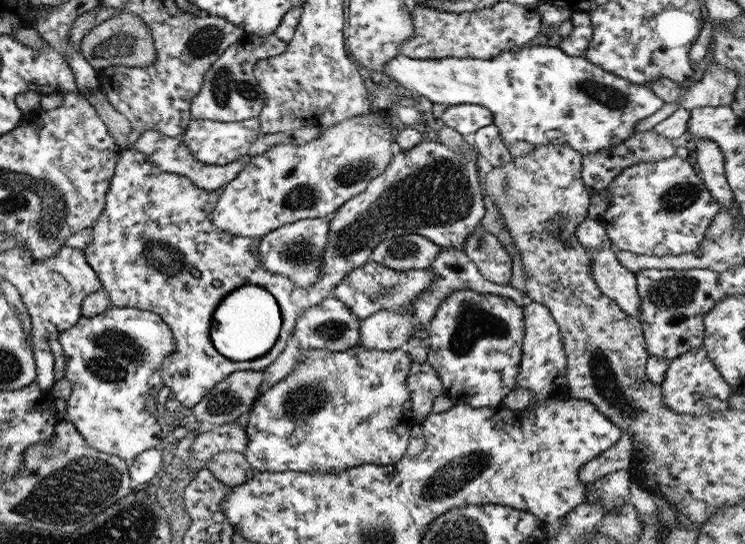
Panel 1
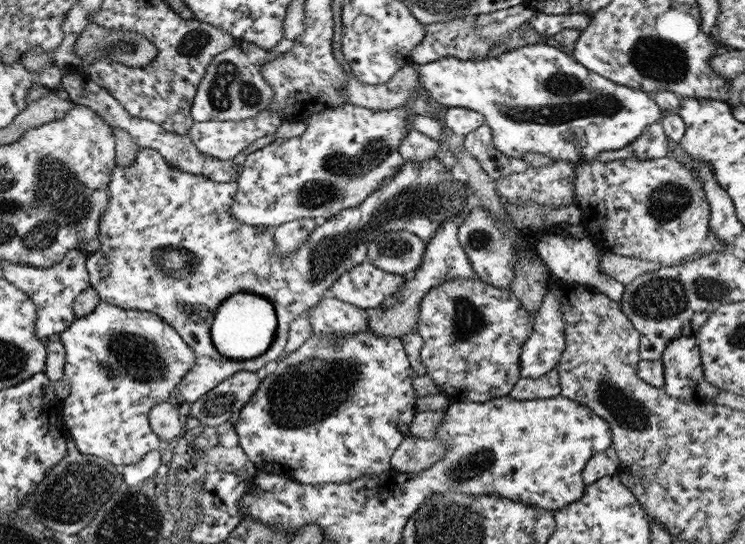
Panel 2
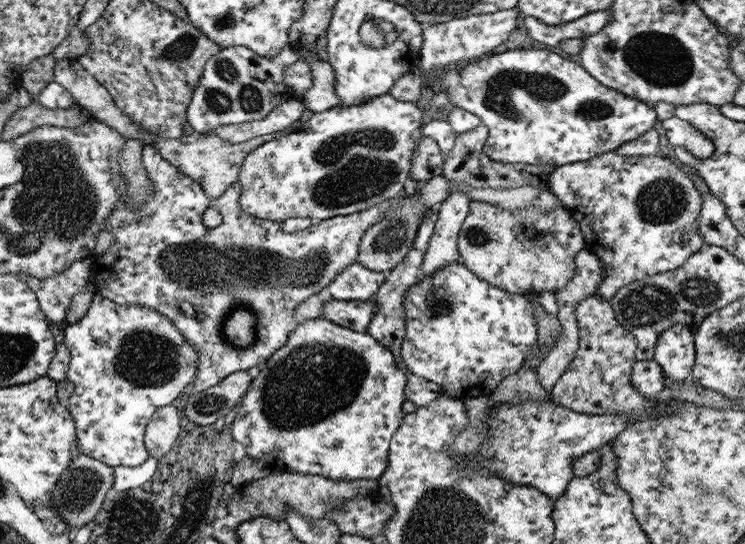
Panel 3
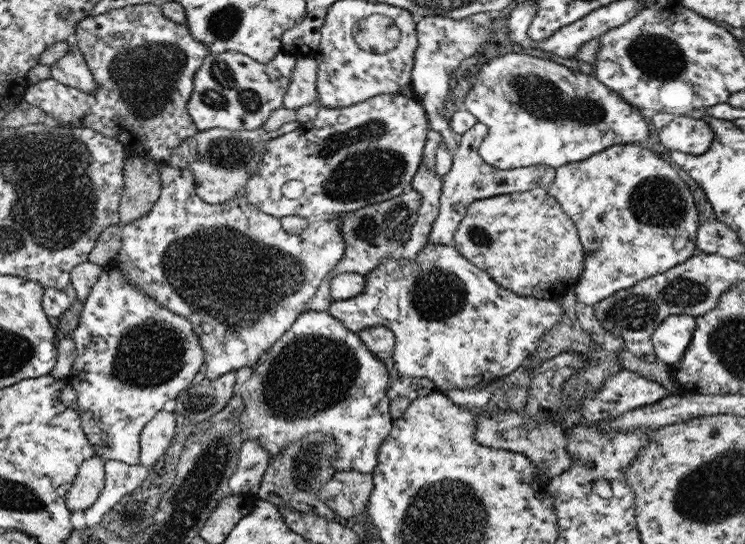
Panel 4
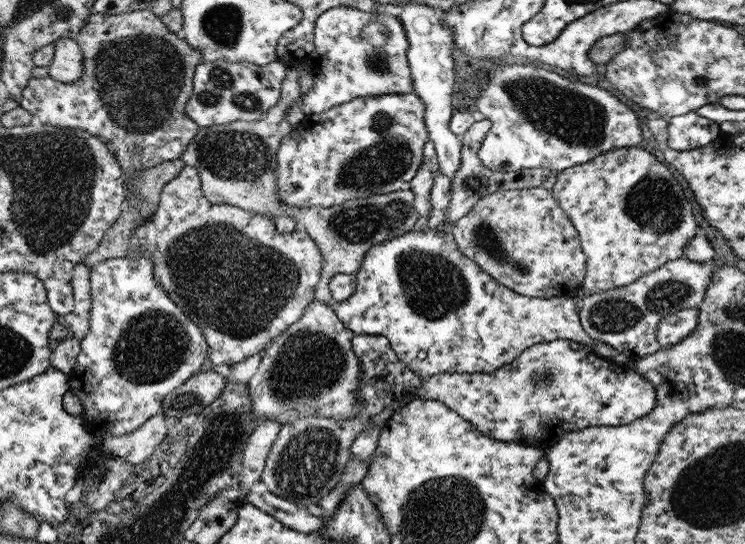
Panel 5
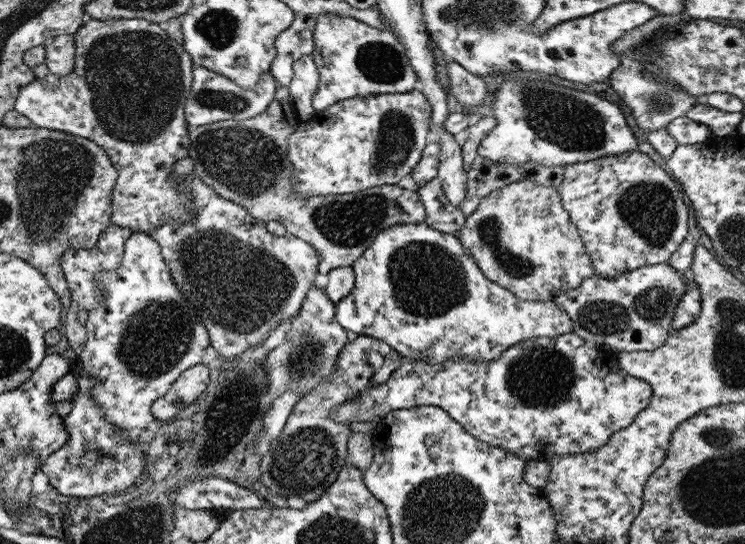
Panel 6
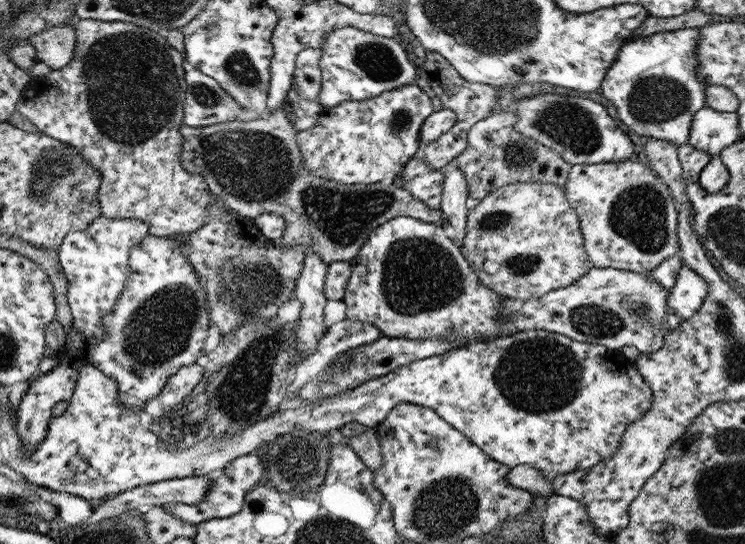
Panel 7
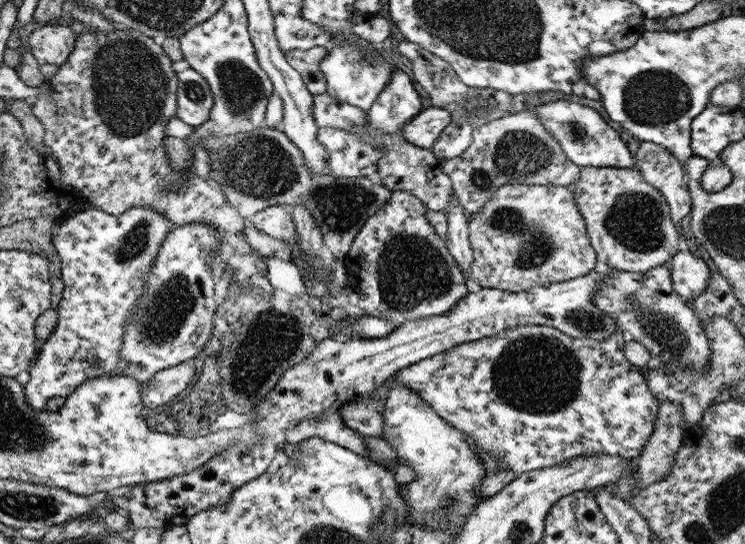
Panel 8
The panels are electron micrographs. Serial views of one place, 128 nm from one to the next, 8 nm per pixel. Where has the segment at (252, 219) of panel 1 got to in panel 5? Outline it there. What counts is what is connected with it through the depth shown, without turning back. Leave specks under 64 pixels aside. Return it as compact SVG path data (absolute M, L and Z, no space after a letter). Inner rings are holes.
M382 94L353 98L319 114L304 115L295 127L281 138L275 154L275 195L285 206L339 206L353 198L367 198L401 190L419 169L422 149L428 141L424 125L425 106L419 97L407 94Z

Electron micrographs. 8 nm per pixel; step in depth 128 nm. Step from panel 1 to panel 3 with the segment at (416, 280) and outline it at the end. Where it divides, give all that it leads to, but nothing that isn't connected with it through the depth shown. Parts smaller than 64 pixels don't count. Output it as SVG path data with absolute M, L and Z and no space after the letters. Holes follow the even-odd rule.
M355 262L339 271L328 284L327 290L333 300L370 300L383 282L386 282L383 272L367 270L365 266Z

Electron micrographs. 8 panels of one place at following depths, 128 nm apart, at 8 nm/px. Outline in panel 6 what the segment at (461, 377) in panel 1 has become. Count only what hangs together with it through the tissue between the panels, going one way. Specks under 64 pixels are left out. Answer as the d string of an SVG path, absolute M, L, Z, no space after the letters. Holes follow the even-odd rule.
M425 222L404 223L383 229L350 266L354 286L347 297L334 306L334 317L349 334L382 340L406 361L439 364L447 358L469 362L491 362L507 348L531 336L555 338L571 333L571 318L555 301L528 301L516 298L510 291L490 282L479 271L474 260L465 254L457 237L431 229Z

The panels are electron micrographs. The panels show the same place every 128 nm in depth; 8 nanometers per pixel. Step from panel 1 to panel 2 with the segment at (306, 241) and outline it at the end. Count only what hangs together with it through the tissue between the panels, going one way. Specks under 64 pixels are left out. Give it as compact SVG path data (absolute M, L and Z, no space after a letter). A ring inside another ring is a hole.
M301 218L274 227L272 234L273 242L275 242L275 247L273 247L275 258L293 254L309 238L315 226L313 219Z

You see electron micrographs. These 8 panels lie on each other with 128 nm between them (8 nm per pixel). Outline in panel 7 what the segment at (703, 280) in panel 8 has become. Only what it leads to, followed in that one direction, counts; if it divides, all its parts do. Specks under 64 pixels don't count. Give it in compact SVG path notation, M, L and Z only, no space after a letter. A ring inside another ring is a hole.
M681 264L675 283L668 294L667 306L681 321L686 321L700 307L707 293L707 284L699 274Z

